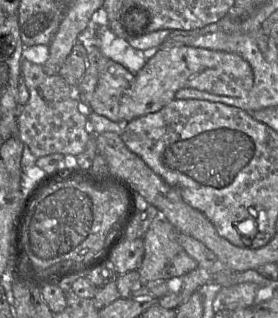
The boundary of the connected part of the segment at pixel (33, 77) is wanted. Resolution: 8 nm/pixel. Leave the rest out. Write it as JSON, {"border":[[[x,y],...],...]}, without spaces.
{"border":[[[24,59],[21,61],[21,76],[29,90],[27,103],[17,112],[21,142],[36,158],[50,154],[77,157],[85,150],[93,134],[88,127],[87,114],[76,98],[75,87],[58,74],[47,74],[42,65]]]}

